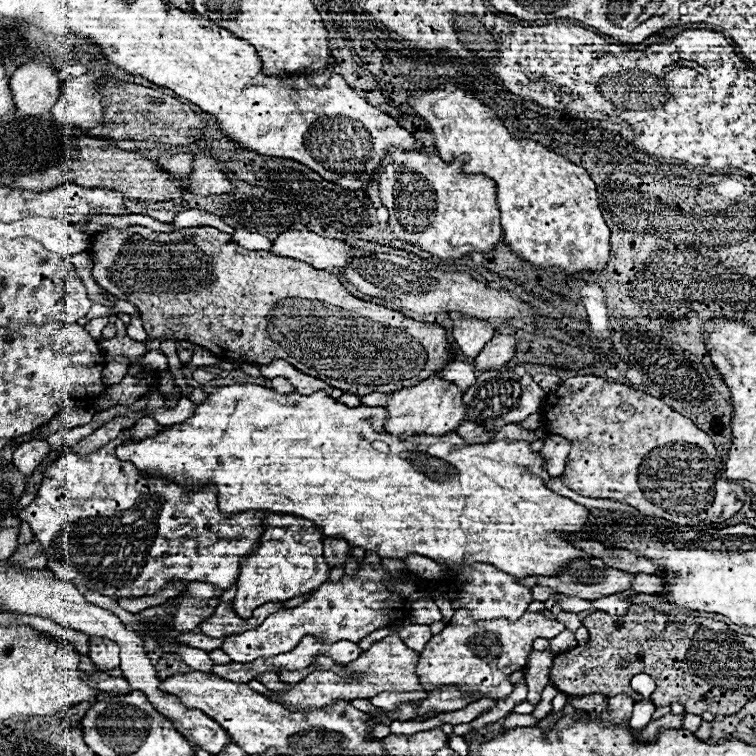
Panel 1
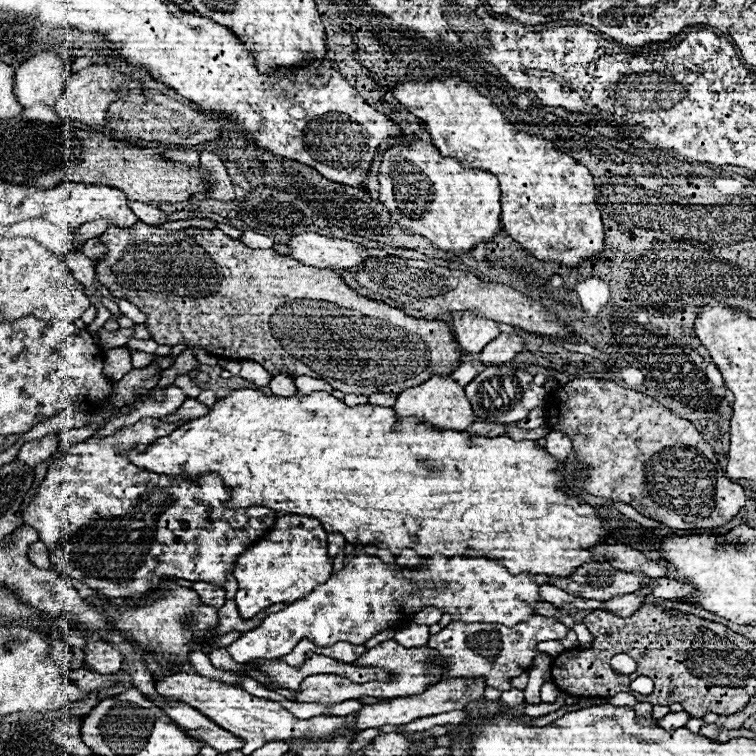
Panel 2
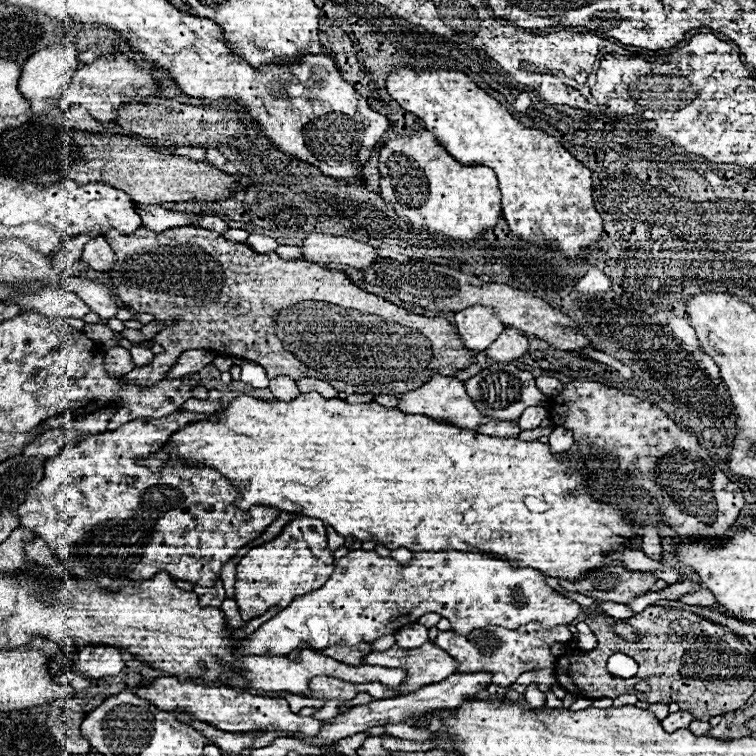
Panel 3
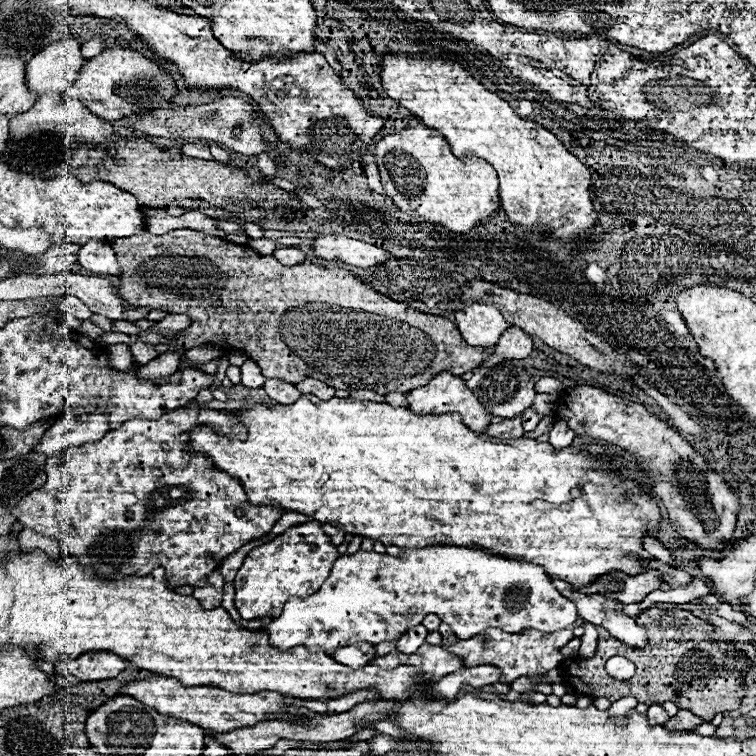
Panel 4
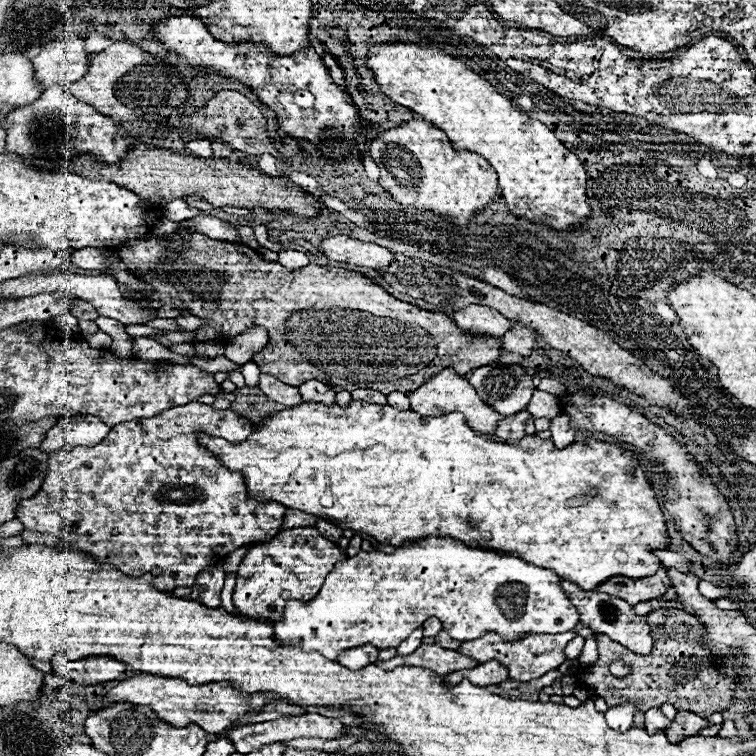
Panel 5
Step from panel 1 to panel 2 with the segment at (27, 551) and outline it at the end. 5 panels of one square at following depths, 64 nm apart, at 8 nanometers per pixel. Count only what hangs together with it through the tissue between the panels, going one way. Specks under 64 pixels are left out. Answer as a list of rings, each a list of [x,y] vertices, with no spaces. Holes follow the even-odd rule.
[[[40,540],[38,542],[34,542],[30,548],[28,548],[28,560],[36,566],[36,568],[52,568],[52,564],[50,564],[50,560],[48,560],[48,550],[44,548],[44,544],[40,544]]]

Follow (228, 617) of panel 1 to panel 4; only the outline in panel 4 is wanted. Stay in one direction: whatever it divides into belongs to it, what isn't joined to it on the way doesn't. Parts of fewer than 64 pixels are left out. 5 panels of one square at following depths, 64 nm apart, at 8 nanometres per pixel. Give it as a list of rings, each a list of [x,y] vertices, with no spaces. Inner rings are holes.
[[[233,582],[224,584],[224,600],[222,600],[222,606],[228,610],[228,614],[232,616],[232,620],[234,620],[234,622],[240,622],[240,620],[242,620],[242,618],[240,618],[240,614],[238,614],[238,610],[236,610],[236,606],[234,606]]]

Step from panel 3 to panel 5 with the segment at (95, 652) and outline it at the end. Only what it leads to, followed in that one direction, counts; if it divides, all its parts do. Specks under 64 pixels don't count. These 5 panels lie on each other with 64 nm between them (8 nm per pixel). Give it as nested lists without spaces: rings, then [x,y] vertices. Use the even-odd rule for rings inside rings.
[[[56,654],[50,664],[54,674],[70,678],[82,686],[94,686],[108,680],[116,680],[128,668],[128,664],[112,656],[90,656],[82,660],[66,660],[64,654]]]

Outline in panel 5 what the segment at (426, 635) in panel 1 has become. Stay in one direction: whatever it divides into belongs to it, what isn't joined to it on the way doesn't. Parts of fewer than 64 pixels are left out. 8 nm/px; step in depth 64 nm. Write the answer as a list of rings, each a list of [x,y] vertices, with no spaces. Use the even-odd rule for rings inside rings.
[[[416,628],[416,630],[398,646],[398,654],[400,654],[400,656],[412,654],[412,652],[422,644],[422,638],[424,638],[424,630],[422,630],[422,628]]]

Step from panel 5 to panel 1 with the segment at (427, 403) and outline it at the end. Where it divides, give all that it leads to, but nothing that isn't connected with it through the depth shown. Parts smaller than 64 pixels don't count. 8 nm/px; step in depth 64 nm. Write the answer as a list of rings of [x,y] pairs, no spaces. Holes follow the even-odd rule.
[[[430,376],[416,386],[396,390],[388,396],[388,402],[384,406],[388,412],[388,420],[384,424],[384,430],[398,438],[410,438],[414,434],[446,434],[454,432],[460,422],[466,416],[466,406],[462,402],[462,392],[456,384],[446,382],[438,376]]]

